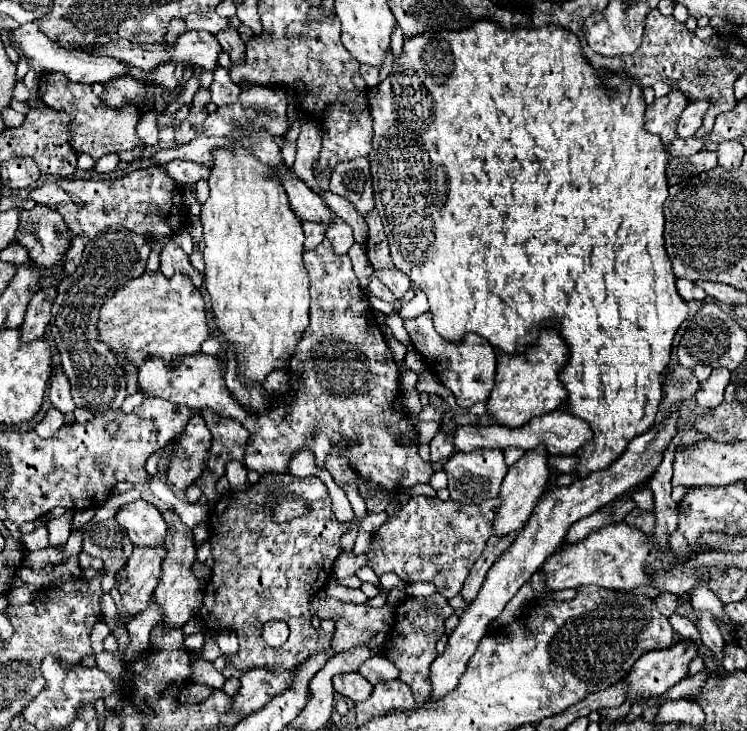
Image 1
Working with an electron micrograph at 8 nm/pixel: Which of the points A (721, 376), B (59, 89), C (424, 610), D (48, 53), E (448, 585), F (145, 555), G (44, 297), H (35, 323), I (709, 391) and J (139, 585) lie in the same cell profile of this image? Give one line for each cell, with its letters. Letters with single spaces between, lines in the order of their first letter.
A I
B
C
D
E
F J
G H

